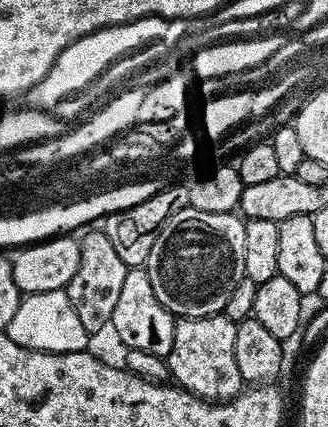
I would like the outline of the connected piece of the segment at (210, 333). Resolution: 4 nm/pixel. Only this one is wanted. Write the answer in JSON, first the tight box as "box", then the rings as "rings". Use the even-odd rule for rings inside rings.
{"box":[166,314,246,402],"rings":[[[223,314],[177,319],[174,326],[174,346],[166,358],[171,379],[179,387],[201,396],[203,400],[223,402],[239,396],[246,381],[234,358],[236,325],[237,321],[229,320]]]}

